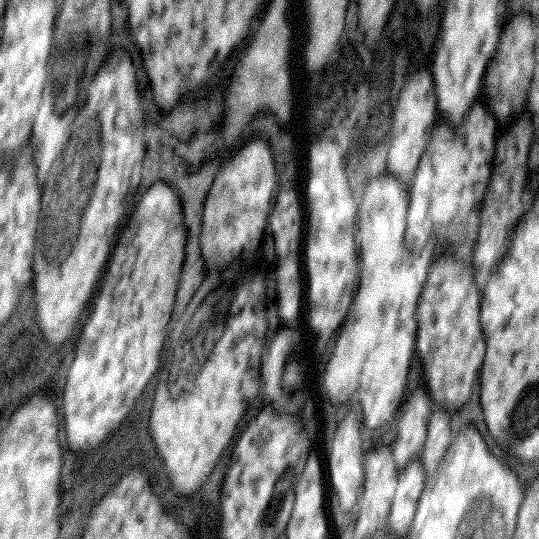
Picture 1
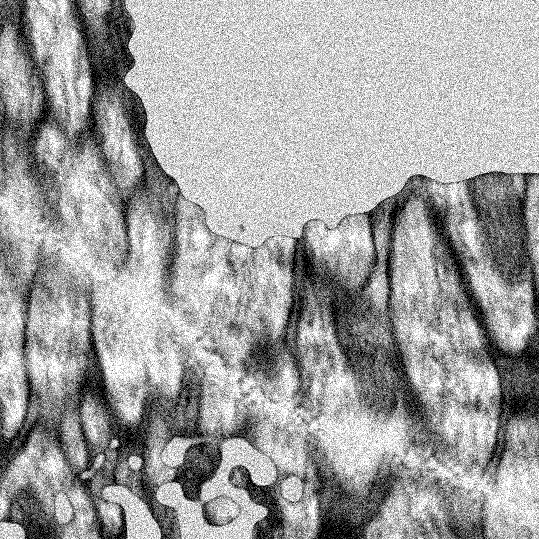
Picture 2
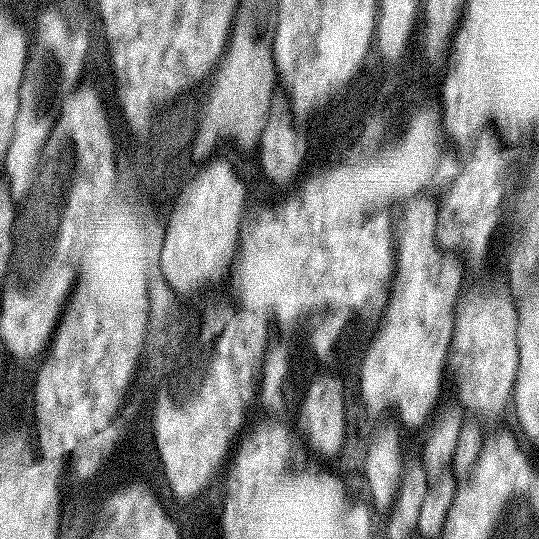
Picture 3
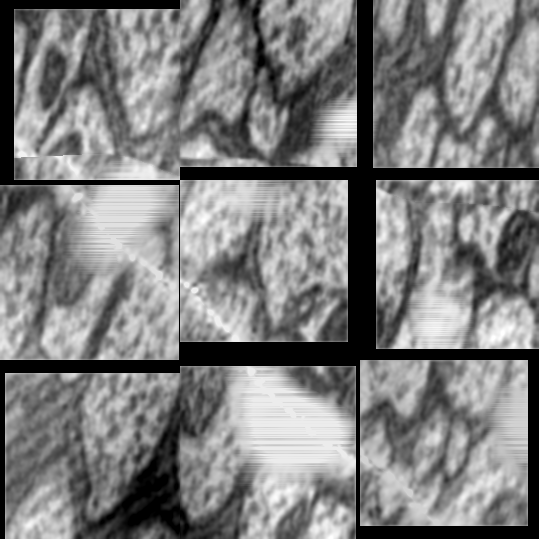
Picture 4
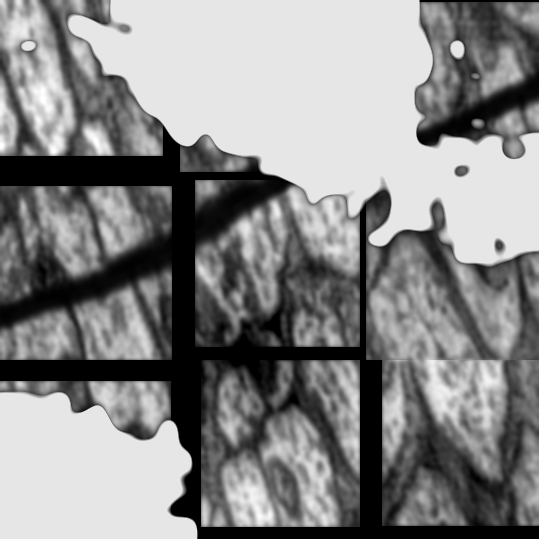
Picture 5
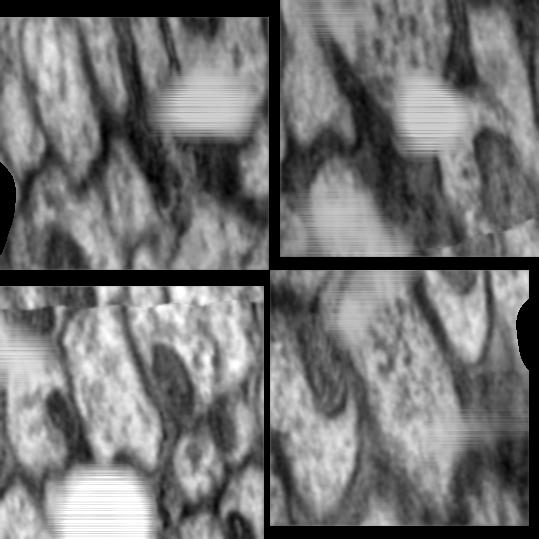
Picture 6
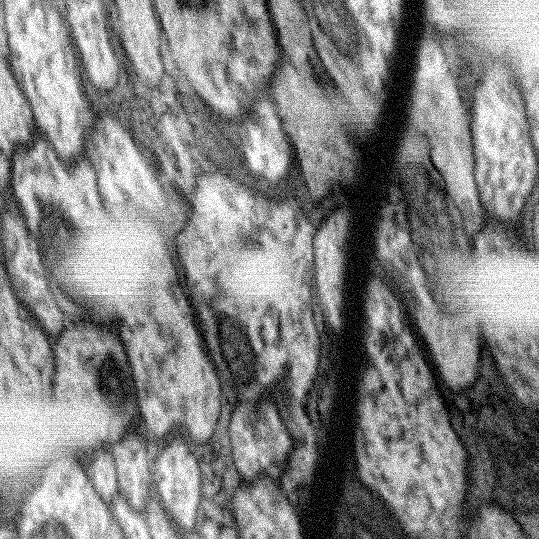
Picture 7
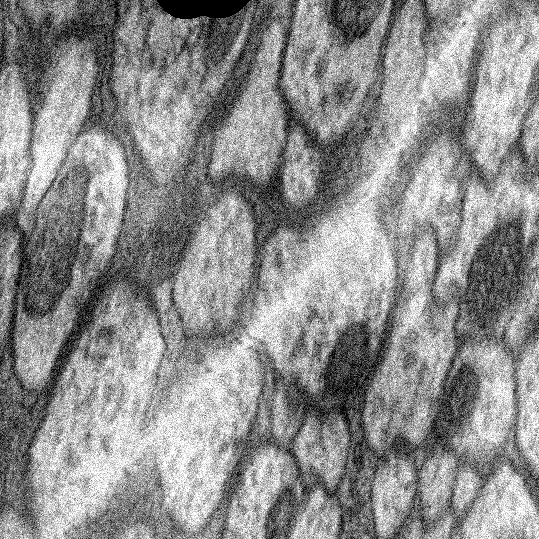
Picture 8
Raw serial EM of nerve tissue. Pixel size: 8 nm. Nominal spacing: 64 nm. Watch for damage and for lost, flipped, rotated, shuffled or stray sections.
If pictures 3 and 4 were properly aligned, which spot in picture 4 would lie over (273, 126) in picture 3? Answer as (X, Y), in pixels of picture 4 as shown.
(255, 95)

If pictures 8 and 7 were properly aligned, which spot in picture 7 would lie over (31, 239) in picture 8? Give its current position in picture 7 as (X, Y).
(463, 244)

